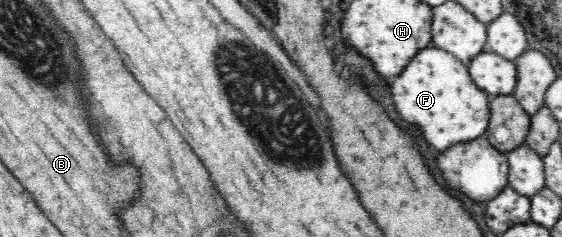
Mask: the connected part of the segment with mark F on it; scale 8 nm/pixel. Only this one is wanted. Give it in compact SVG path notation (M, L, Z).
M434 46L420 50L402 78L392 84L392 98L400 116L414 122L436 150L448 150L485 136L490 124L490 97L474 83L465 63Z

